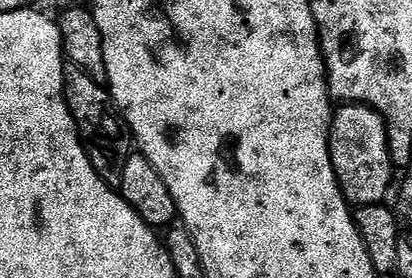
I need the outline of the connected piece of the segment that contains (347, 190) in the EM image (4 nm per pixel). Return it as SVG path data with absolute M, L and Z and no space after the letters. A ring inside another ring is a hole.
M362 102L340 105L331 116L329 152L333 172L344 198L352 207L382 203L391 186L391 142L387 138L387 122L371 106Z

